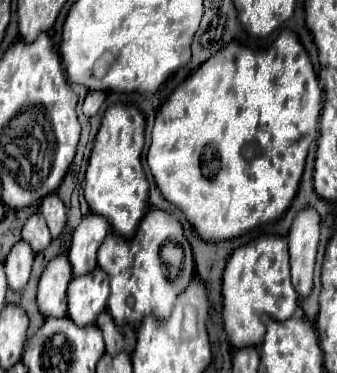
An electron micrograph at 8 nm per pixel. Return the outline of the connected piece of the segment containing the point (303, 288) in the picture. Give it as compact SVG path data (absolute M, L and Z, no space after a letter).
M305 209L295 217L289 233L291 255L291 283L299 299L309 297L313 291L315 257L319 243L319 215L315 209Z

